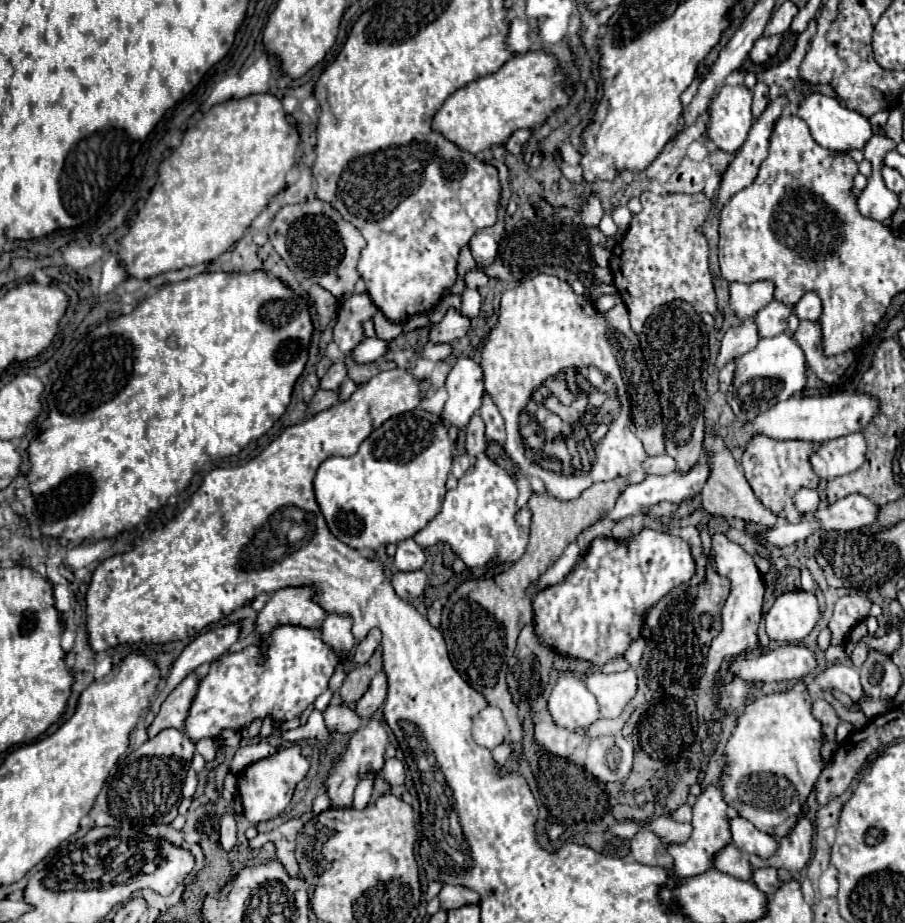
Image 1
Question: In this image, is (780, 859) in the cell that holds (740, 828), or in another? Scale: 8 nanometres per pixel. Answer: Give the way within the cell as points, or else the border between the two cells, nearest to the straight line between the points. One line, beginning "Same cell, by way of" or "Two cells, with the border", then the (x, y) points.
Two cells, with the border (748, 855), (755, 854), (755, 856), (760, 856), (761, 858), (771, 857), (776, 852), (776, 849), (778, 849), (778, 842), (776, 839)

